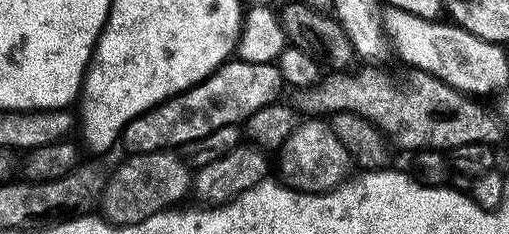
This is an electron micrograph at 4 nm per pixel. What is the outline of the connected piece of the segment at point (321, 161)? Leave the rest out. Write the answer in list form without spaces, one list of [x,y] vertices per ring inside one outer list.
[[[309,119],[298,124],[295,135],[291,135],[291,139],[287,139],[287,143],[279,151],[279,157],[280,180],[300,193],[332,193],[350,180],[355,169],[348,147],[339,141],[331,125],[321,119]]]

